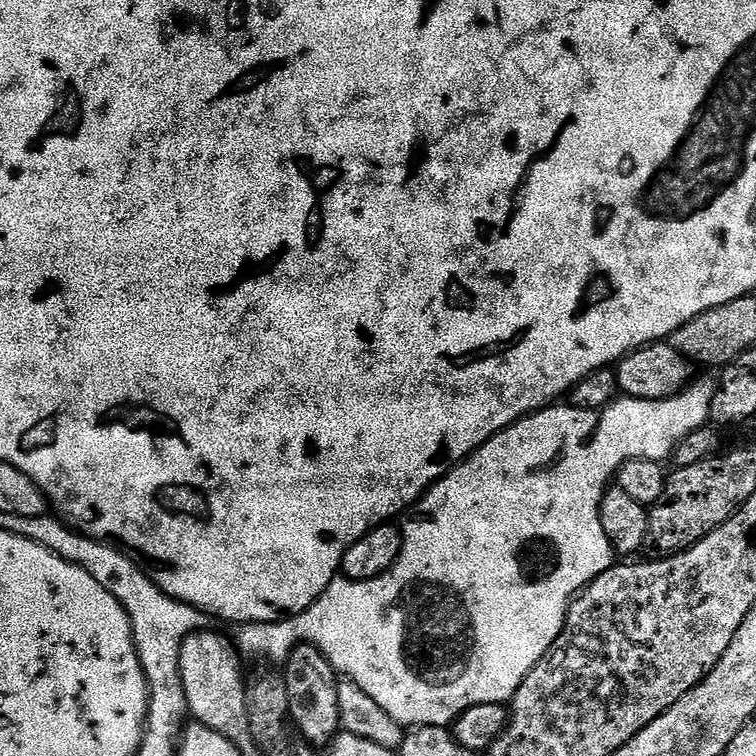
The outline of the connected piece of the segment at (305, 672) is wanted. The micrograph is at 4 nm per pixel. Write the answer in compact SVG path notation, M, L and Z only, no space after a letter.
M297 644L282 668L286 694L290 698L288 714L291 723L304 735L303 743L317 750L327 749L341 731L338 710L338 674L313 644Z

